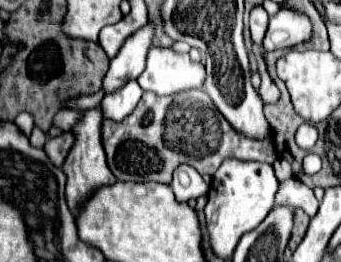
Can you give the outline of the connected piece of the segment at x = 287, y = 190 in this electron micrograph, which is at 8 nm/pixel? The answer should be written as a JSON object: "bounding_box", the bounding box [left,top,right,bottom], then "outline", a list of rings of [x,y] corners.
{"bounding_box":[275,179,319,217],"outline":[[[287,179],[279,181],[279,189],[275,195],[275,205],[291,205],[303,209],[309,217],[313,217],[319,208],[313,189],[303,185],[297,179]]]}

